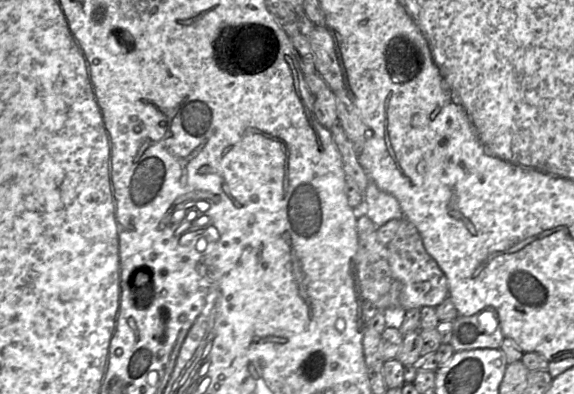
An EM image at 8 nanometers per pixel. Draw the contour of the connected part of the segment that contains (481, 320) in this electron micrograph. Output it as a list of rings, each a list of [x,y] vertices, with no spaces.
[[[482,311],[472,316],[458,316],[452,323],[449,344],[455,352],[500,348],[505,338],[496,312]]]

